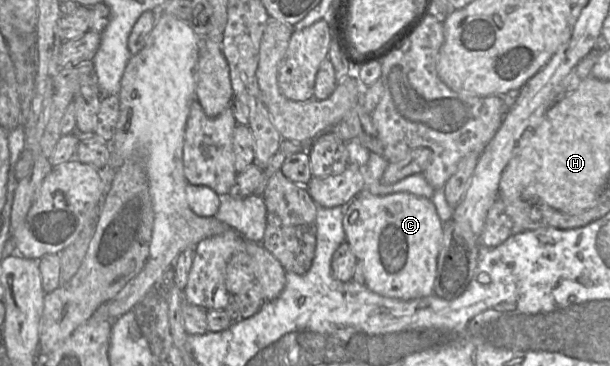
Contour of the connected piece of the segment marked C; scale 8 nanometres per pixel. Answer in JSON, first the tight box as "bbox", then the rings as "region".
{"bbox":[343,192,443,300],"region":[[[407,192],[390,195],[362,193],[344,208],[343,228],[346,242],[358,262],[362,263],[366,286],[373,292],[389,298],[410,300],[433,294],[443,225],[431,199]]]}

